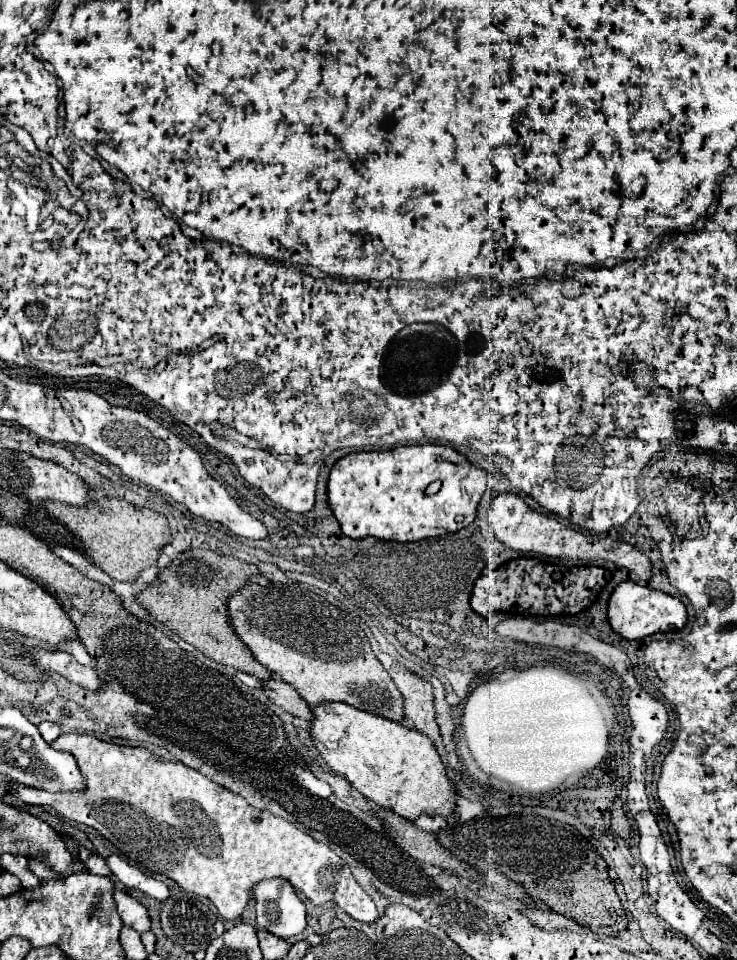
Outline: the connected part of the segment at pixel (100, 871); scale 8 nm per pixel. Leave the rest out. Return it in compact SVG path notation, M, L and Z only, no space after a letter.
M90 854L86 860L84 860L84 866L90 874L98 874L98 876L112 876L108 864L106 864L106 858L102 858L100 854Z

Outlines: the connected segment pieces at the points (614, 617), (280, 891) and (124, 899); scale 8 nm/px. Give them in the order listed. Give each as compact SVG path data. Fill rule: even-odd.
M632 580L620 582L608 600L608 622L614 632L626 640L642 640L658 632L678 632L686 624L686 608L678 598L672 598L660 590L640 586Z
M268 880L256 886L256 922L262 930L292 940L306 928L306 908L288 882Z
M114 890L114 898L116 898L118 912L120 912L120 918L122 918L124 926L130 926L140 934L150 930L148 910L138 900L128 896L124 890Z

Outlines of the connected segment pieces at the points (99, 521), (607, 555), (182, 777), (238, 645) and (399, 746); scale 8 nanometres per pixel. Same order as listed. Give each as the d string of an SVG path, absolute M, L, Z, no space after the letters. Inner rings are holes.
M120 498L90 500L82 506L48 500L44 502L44 508L76 538L80 538L80 550L94 566L120 582L134 582L144 568L156 566L160 548L172 540L168 520L162 514L148 508L138 508Z
M498 494L492 502L492 508L486 520L494 536L512 550L518 550L524 554L540 554L548 558L564 558L564 560L592 560L592 562L606 560L606 562L614 562L620 568L632 570L640 580L650 580L652 576L650 560L638 548L620 540L604 538L598 534L584 534L580 530L566 528L562 522L528 508L524 500L516 494Z
M78 732L60 734L50 746L54 750L70 752L76 758L86 788L82 792L50 792L44 788L8 782L8 794L22 800L24 804L50 806L68 820L76 820L96 828L128 860L150 872L172 878L186 892L210 898L222 918L234 920L246 910L248 902L252 900L252 888L256 886L256 882L282 878L288 880L294 890L302 892L312 906L336 902L346 914L360 922L378 922L380 916L372 898L360 888L360 884L350 874L348 864L336 852L332 852L326 844L312 840L312 836L304 834L284 818L278 818L268 810L252 808L242 796L208 780L206 776L184 766L182 762L162 762L146 748L116 746Z
M192 548L182 552L182 556L172 560L166 568L160 568L158 578L136 596L136 602L146 608L152 618L166 624L174 634L210 660L264 680L270 678L270 672L264 670L264 666L248 654L248 648L240 642L240 638L232 634L226 612L228 596L244 586L252 574L258 574L254 564L242 562L234 556L222 556L206 548Z
M322 702L312 708L312 716L308 732L314 748L324 762L338 776L344 776L362 796L408 820L422 814L448 816L454 812L454 786L448 782L436 748L424 734L344 702Z

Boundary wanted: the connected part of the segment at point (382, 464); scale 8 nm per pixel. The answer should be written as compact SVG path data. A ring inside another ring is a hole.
M416 444L416 446L400 446L394 450L380 452L358 452L340 458L328 478L328 506L338 520L344 536L362 540L362 538L378 538L388 542L418 542L424 538L434 538L434 530L438 534L458 532L460 528L472 524L476 518L476 508L486 492L488 474L480 466L470 464L462 454L454 448L438 446L438 444ZM434 482L442 482L442 490L436 496L424 496L424 488ZM458 516L464 520L458 522Z

